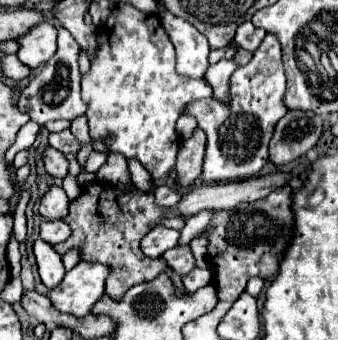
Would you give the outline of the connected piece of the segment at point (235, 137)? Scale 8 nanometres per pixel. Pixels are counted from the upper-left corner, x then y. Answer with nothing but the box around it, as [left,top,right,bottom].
[185,33,287,183]

